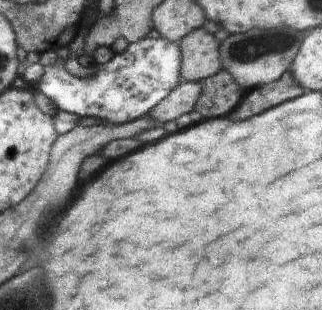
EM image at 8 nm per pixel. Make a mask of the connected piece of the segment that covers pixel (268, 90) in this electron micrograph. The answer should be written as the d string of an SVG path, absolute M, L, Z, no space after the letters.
M287 70L281 79L247 91L240 103L226 114L226 117L229 120L247 120L306 93L306 88L303 88L290 70Z

